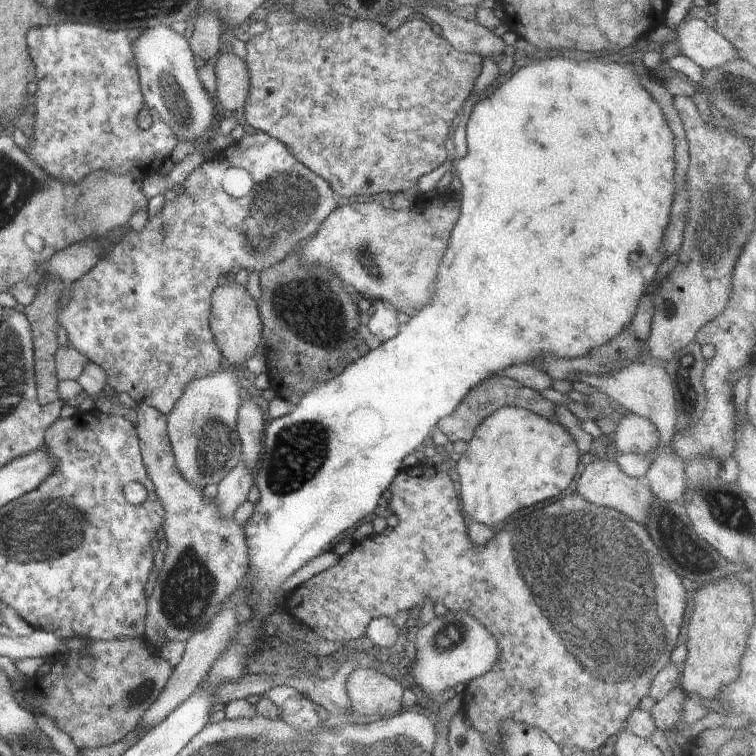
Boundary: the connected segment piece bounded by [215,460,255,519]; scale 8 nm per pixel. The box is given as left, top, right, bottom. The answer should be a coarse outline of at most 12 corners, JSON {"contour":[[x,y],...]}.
{"contour":[[241,460],[218,484],[215,505],[234,516],[255,485]]}

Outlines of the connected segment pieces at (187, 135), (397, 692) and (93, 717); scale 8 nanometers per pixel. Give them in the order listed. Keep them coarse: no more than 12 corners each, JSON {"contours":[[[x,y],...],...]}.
{"contours":[[[142,28],[131,49],[146,104],[194,143],[215,101],[189,41]],[[373,665],[347,678],[352,714],[390,717],[403,687]],[[141,637],[88,639],[26,679],[79,750],[136,729],[173,671]]]}

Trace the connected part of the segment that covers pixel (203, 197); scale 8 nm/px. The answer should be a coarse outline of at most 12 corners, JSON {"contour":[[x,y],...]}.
{"contour":[[264,131],[218,150],[57,310],[169,415],[222,371],[221,274],[284,262],[338,207]]}

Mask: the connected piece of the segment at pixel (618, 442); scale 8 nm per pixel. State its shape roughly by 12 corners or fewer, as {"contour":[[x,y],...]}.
{"contour":[[623,416],[611,453],[654,455],[659,432],[646,418]]}

